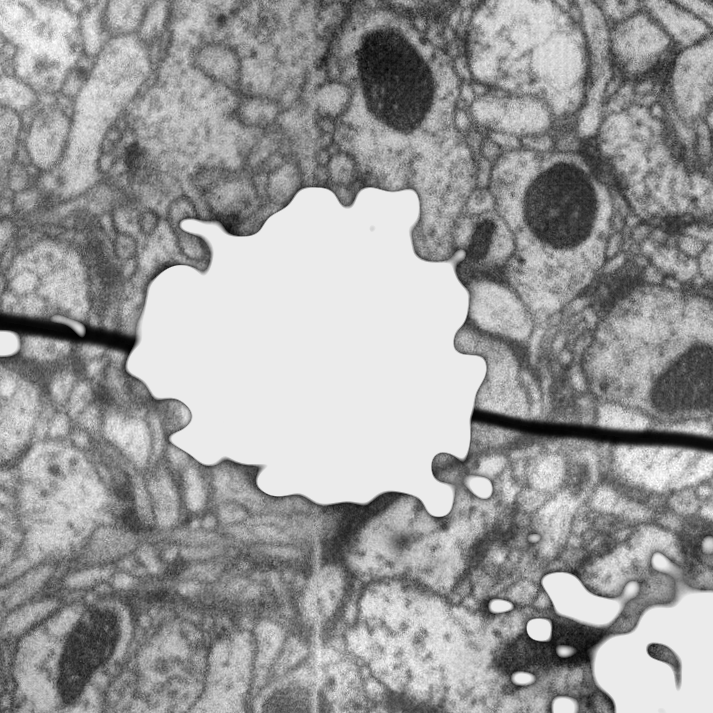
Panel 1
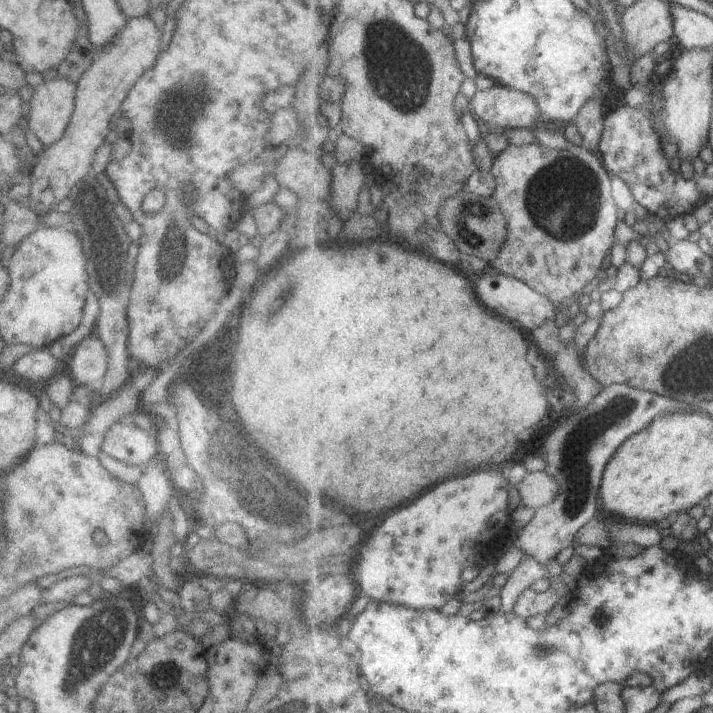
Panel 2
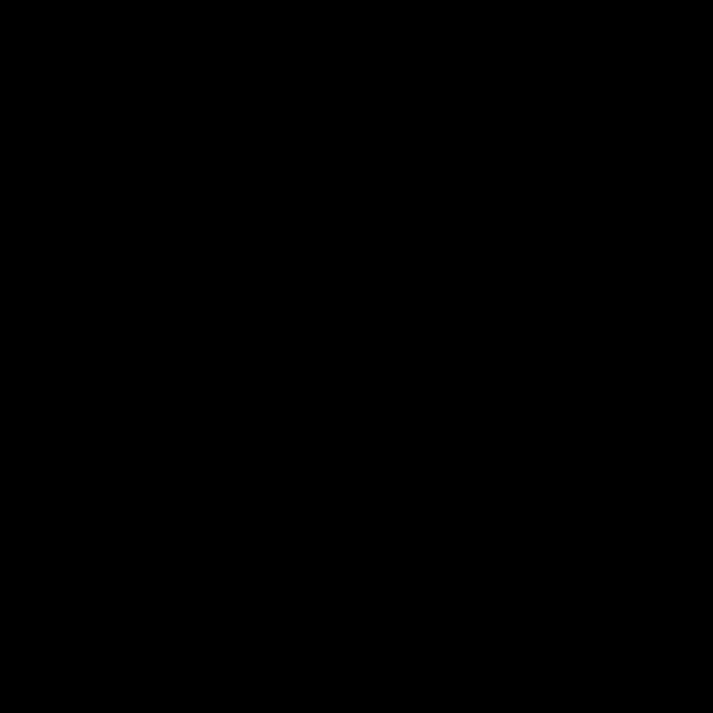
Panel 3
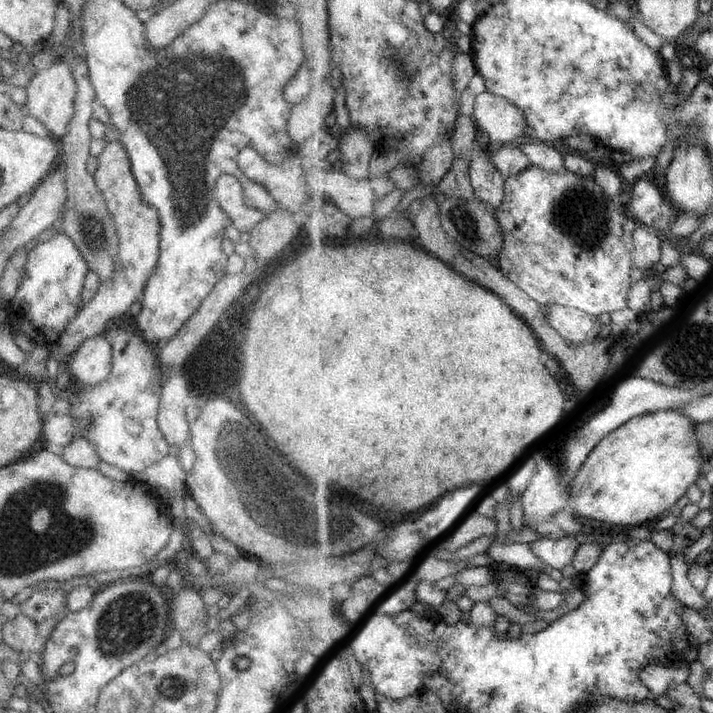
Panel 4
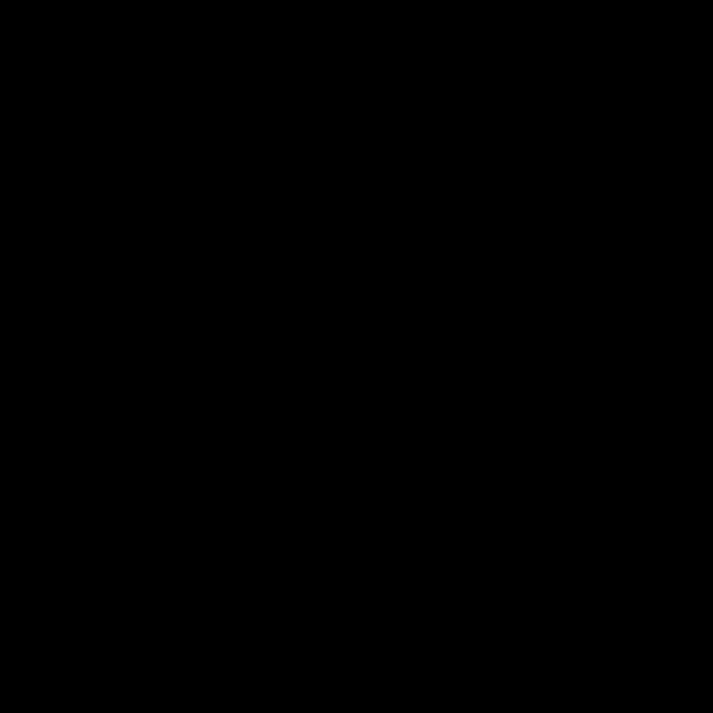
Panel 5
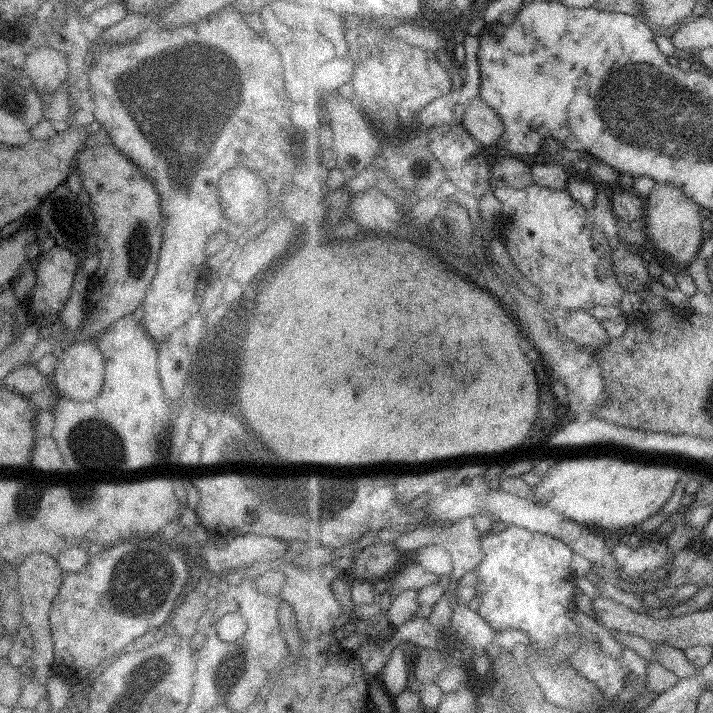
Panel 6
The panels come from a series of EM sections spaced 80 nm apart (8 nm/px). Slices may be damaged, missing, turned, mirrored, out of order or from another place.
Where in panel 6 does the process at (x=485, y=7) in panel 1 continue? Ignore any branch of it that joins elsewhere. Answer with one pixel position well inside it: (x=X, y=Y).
(x=595, y=80)

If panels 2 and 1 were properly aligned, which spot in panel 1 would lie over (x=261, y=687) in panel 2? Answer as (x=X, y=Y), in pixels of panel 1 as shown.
(x=263, y=674)

